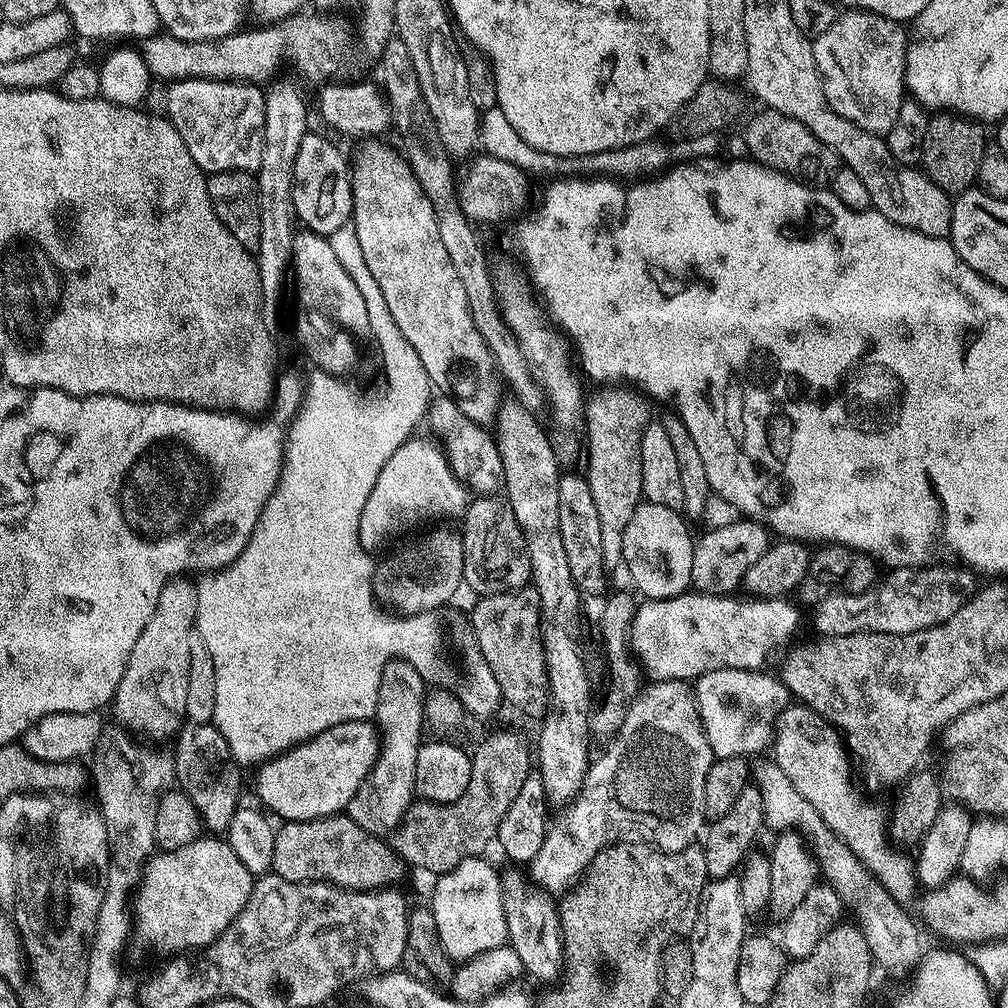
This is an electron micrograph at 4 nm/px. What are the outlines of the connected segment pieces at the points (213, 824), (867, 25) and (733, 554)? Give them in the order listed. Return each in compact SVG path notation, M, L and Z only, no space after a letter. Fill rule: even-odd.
M185 723L174 737L176 752L176 779L179 791L192 804L199 816L199 823L209 828L209 833L227 833L230 818L234 818L237 808L241 807L240 772L241 765L230 754L230 746L226 746L226 738L217 730L215 724Z
M848 10L837 15L834 26L826 30L826 34L812 40L814 62L820 71L820 78L824 81L824 93L829 106L842 118L854 122L867 132L875 136L884 136L890 126L894 126L894 118L898 118L898 110L906 99L906 85L904 71L906 70L906 50L909 37L897 21L885 16L875 16L872 12Z
M741 518L734 526L708 528L705 536L694 543L694 566L692 588L711 596L726 596L735 593L744 583L744 576L770 547L769 529L755 520Z

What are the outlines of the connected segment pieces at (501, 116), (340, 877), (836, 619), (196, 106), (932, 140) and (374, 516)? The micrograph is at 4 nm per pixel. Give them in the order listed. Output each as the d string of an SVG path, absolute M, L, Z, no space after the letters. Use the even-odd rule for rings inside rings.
M499 105L492 107L490 110L481 113L480 119L480 138L479 145L483 153L487 156L498 158L500 161L510 162L511 165L516 165L527 173L544 174L550 172L552 176L563 176L572 178L575 176L611 176L622 180L629 180L632 182L641 180L643 178L651 178L667 169L669 166L691 162L693 160L702 160L705 158L712 158L721 151L722 140L719 135L713 134L710 136L684 136L680 140L660 140L664 138L653 138L650 140L643 140L637 144L631 144L626 147L618 147L614 150L600 151L598 154L586 154L580 156L558 156L546 154L545 151L534 150L521 135L514 130L514 126L506 119L506 114L502 112Z
M347 814L317 820L290 820L276 828L272 872L291 884L327 882L352 892L385 887L392 876L394 853L383 839L370 835Z
M929 566L927 568L893 568L889 576L876 587L862 594L838 594L833 592L815 605L816 628L821 637L831 638L877 632L878 634L914 634L923 628L945 624L971 596L978 591L975 571L963 566Z
M174 80L164 96L166 118L182 134L190 158L206 174L256 173L262 166L264 92L238 80ZM168 111L168 112L167 112Z
M940 110L929 119L924 139L924 159L922 171L943 192L959 194L967 192L977 183L978 166L982 166L982 154L986 147L983 123L959 115L955 112Z
M429 439L407 440L390 454L390 462L382 466L382 474L378 474L378 482L374 482L374 490L370 490L358 522L358 538L365 552L375 553L375 548L398 539L415 524L424 524L427 520L448 522L451 516L460 518L467 512L469 489L452 472L444 448L435 439Z

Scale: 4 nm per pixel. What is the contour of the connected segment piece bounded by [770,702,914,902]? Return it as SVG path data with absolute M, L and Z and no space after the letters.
M799 702L789 703L787 708L780 711L780 715L776 718L774 727L774 735L770 745L771 759L782 770L782 774L786 774L786 778L790 780L794 790L798 790L798 794L802 794L802 798L806 798L806 802L810 802L810 806L814 806L814 810L818 810L818 814L824 819L825 826L832 833L833 837L843 840L844 845L855 854L855 856L864 863L864 867L875 879L879 880L889 894L895 900L901 902L908 901L912 886L914 887L914 866L909 860L890 860L890 854L886 850L886 828L880 820L872 812L862 810L856 796L852 793L852 784L848 781L848 759L845 749L838 741L837 733L833 731L827 723L821 721L820 717L810 709L805 708Z

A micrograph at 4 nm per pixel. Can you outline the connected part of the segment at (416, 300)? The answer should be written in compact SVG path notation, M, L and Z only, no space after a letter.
M370 142L360 161L355 161L352 173L352 219L356 227L358 242L362 245L362 254L366 257L366 266L374 274L374 282L382 289L382 298L394 317L402 338L414 346L426 370L428 381L437 393L451 397L456 401L470 420L483 426L497 423L506 398L505 383L500 377L494 354L483 341L471 317L470 303L467 301L462 279L458 278L446 249L442 246L438 234L438 221L435 218L434 206L423 192L416 177L405 163L405 159L380 142Z

